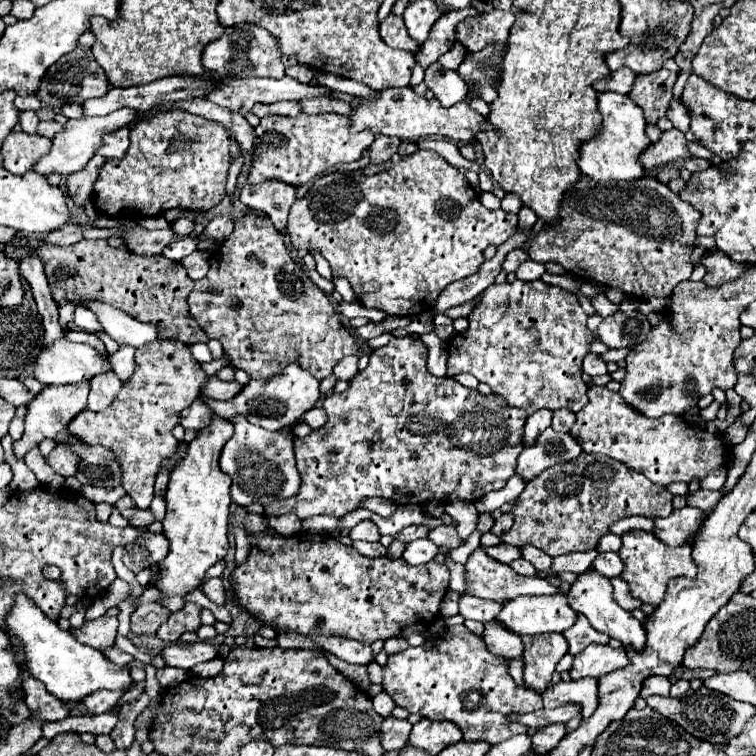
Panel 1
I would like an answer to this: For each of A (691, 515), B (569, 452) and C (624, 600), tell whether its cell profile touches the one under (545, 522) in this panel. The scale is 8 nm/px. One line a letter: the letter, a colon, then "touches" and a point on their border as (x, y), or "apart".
A: touches (664, 517)
B: touches (554, 464)
C: apart

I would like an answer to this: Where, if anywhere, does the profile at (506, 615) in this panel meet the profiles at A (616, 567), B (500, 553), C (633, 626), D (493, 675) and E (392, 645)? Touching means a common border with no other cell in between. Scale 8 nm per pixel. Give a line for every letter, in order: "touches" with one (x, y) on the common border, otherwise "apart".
A: apart
B: apart
C: touches (569, 605)
D: apart
E: apart

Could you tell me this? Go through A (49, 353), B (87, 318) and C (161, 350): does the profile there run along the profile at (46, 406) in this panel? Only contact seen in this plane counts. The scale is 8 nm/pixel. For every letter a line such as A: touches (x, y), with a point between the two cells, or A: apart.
A: touches (67, 384)
B: apart
C: touches (73, 419)

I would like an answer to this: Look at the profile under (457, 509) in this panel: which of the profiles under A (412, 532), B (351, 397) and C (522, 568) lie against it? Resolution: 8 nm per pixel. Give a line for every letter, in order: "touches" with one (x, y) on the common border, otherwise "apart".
A: apart
B: touches (459, 500)
C: apart

